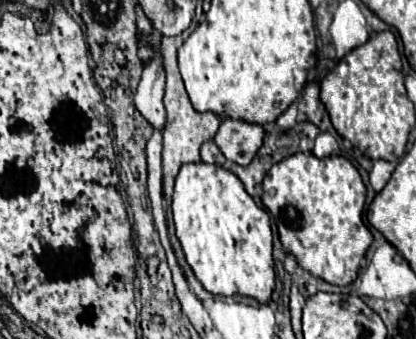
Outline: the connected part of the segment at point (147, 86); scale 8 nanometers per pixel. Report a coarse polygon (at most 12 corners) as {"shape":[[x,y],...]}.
{"shape":[[160,37],[134,95],[140,115],[158,131],[166,121]]}

